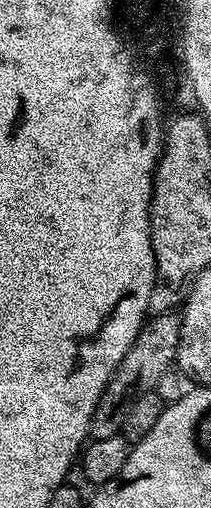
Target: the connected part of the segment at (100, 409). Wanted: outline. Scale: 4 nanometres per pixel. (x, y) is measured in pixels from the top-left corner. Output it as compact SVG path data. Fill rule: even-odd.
M166 312L153 314L142 326L135 344L123 356L119 368L111 376L107 388L103 388L103 396L99 396L99 404L95 404L95 412L91 416L89 438L107 440L107 436L121 434L123 420L127 420L127 408L139 396L148 390L160 387L161 377L168 372L177 360L177 349L181 339L181 320L176 313Z

